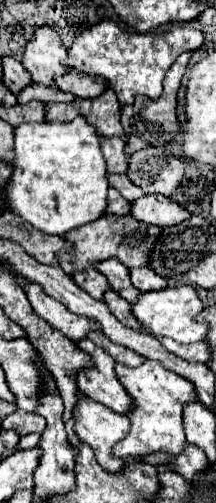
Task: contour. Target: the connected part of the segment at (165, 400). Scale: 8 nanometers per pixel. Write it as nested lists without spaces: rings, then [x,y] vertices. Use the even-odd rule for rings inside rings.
[[[145,360],[137,368],[129,366],[115,366],[115,374],[121,380],[123,388],[133,398],[133,408],[129,410],[131,430],[123,442],[117,442],[113,448],[115,458],[129,458],[147,454],[153,450],[169,450],[171,454],[179,454],[185,446],[185,432],[183,432],[183,404],[195,400],[195,388],[189,380],[165,370],[155,360]]]

